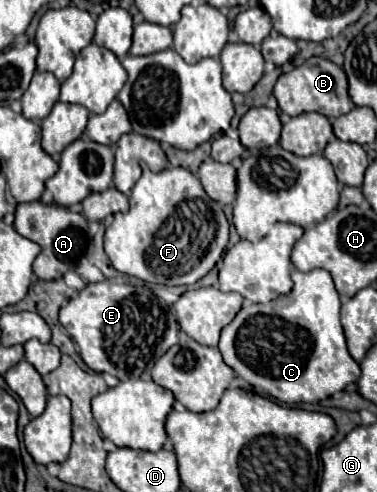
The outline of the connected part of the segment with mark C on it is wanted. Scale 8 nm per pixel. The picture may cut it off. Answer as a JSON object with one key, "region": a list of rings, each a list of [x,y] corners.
{"region":[[[295,269],[291,279],[295,285],[289,295],[277,297],[267,305],[243,305],[235,319],[221,331],[219,351],[223,361],[255,391],[267,393],[283,403],[313,403],[343,391],[349,383],[355,383],[361,377],[361,367],[349,355],[345,345],[345,335],[339,321],[341,301],[333,285],[333,277],[323,269],[313,269],[309,273]]]}

